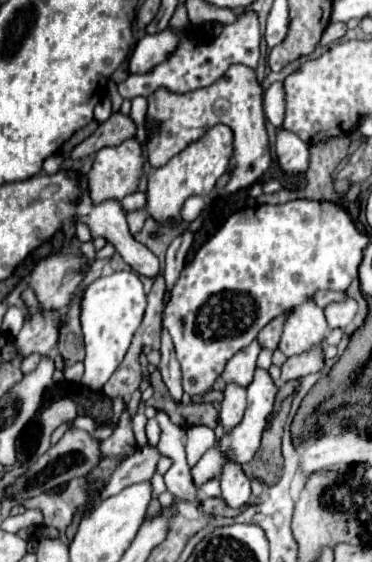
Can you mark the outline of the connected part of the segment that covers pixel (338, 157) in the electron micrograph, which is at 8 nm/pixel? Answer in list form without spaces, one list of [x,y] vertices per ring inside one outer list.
[[[332,137],[310,147],[310,167],[306,171],[306,187],[302,191],[290,193],[286,189],[258,197],[258,203],[288,203],[292,199],[314,199],[338,203],[338,193],[332,185],[332,173],[340,161],[348,155],[350,139]]]

